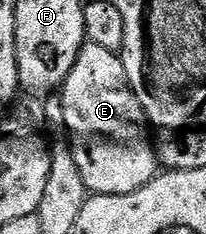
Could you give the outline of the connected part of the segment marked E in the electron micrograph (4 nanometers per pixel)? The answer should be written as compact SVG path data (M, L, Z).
M96 43L85 44L79 51L79 59L75 59L75 67L71 67L71 75L67 75L61 86L59 96L75 164L90 194L127 195L139 191L139 187L157 176L157 150L150 130L143 124L145 113L129 85L118 54Z

